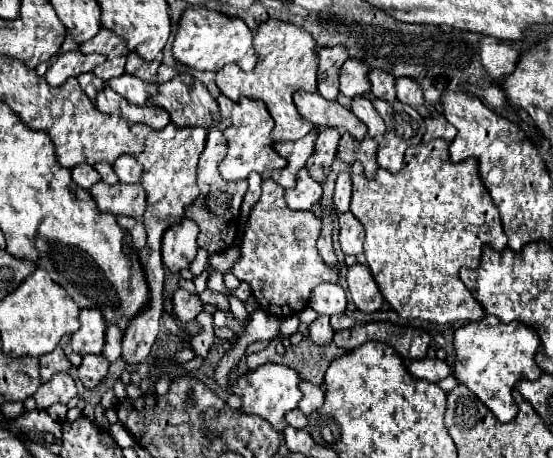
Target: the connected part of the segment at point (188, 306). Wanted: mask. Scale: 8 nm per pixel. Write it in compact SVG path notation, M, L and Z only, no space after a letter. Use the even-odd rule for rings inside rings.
M178 288L172 296L174 304L174 314L180 322L192 322L200 312L202 312L202 302L196 294L186 292L184 288Z

